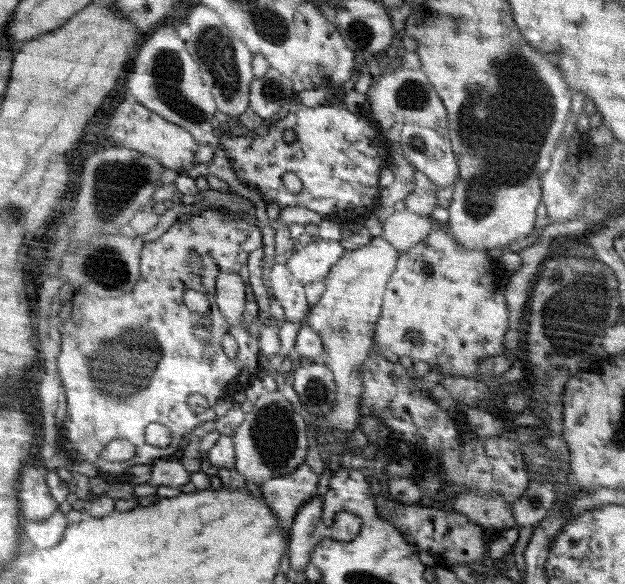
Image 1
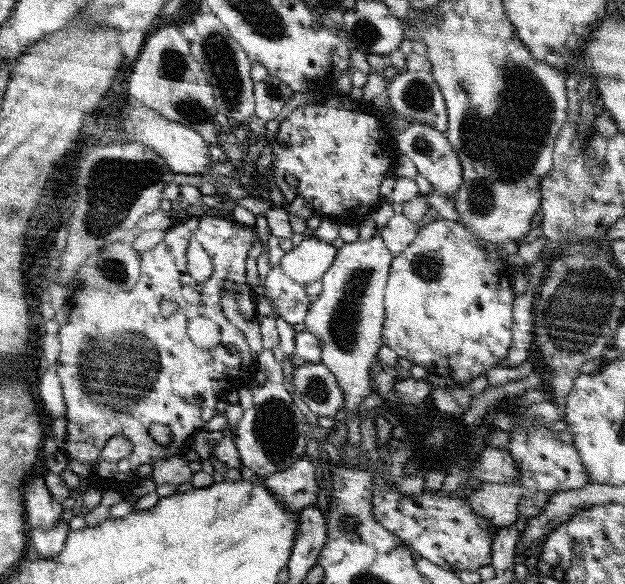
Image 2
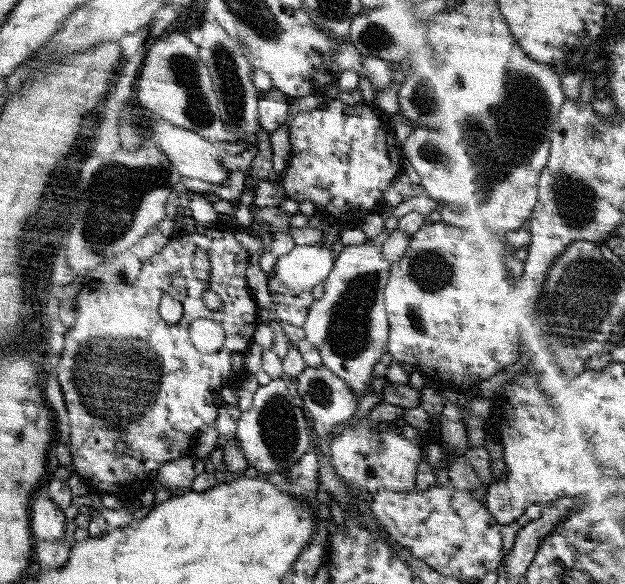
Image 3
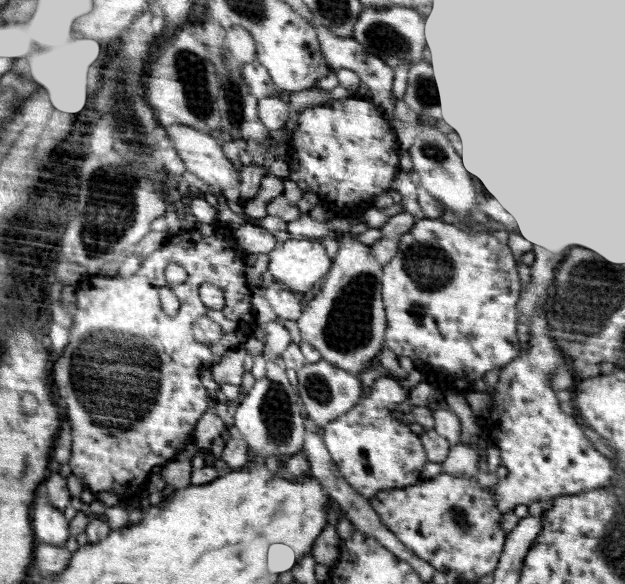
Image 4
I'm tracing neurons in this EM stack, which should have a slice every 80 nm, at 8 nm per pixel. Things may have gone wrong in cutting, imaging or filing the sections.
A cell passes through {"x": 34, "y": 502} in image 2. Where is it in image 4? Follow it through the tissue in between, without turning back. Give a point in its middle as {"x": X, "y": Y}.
{"x": 52, "y": 528}

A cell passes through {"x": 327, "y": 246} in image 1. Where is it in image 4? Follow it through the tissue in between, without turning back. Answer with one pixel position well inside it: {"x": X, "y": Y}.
{"x": 298, "y": 264}

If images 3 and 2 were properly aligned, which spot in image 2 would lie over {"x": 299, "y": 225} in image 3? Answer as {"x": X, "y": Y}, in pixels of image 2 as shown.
{"x": 297, "y": 221}

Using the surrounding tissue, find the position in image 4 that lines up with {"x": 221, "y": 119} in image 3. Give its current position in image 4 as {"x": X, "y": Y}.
{"x": 219, "y": 115}

